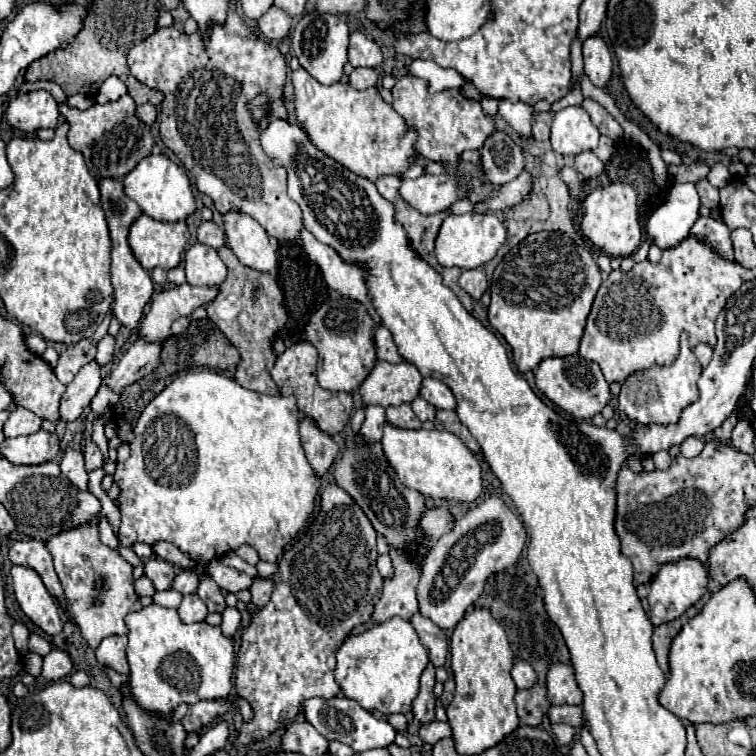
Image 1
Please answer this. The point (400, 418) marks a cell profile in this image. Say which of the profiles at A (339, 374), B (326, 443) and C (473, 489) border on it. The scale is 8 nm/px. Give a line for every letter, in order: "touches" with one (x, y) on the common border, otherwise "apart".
A: apart
B: apart
C: touches (402, 427)

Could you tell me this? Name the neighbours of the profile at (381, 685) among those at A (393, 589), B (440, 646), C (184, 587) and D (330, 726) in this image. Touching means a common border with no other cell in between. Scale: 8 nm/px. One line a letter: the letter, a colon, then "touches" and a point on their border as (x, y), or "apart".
A: touches (381, 623)
B: touches (420, 641)
C: apart
D: touches (356, 702)

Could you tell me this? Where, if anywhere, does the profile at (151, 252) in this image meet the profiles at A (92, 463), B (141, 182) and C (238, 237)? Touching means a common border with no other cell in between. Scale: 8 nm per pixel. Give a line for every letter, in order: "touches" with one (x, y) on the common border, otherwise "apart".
A: apart
B: touches (162, 221)
C: apart

